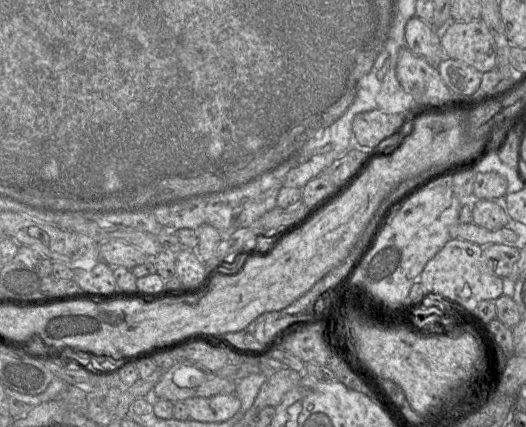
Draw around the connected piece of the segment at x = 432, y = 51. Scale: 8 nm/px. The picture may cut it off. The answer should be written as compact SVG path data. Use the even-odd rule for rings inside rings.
M417 16L406 23L405 42L409 50L424 58L432 66L437 67L446 57L435 28Z

